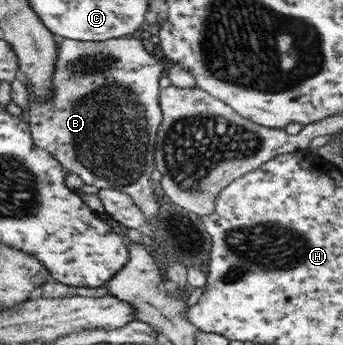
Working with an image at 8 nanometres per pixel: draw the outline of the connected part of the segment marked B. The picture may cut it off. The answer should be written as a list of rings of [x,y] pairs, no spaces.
[[[120,37],[110,40],[103,40],[100,42],[94,41],[81,41],[72,40],[69,38],[63,38],[58,42],[59,58],[56,62],[56,72],[53,76],[54,84],[54,96],[48,99],[48,102],[38,102],[38,99],[34,98],[30,86],[28,89],[28,108],[30,113],[26,114],[26,120],[29,122],[29,127],[32,129],[32,138],[38,146],[45,149],[48,153],[52,154],[54,158],[57,158],[60,163],[69,172],[76,173],[84,182],[90,186],[96,186],[96,188],[112,188],[114,190],[120,190],[129,194],[136,203],[136,206],[140,208],[140,211],[144,213],[145,218],[150,220],[150,218],[156,218],[158,214],[158,202],[154,198],[155,186],[152,186],[152,172],[154,172],[154,152],[156,152],[157,147],[157,137],[156,130],[158,126],[161,126],[160,122],[164,122],[164,114],[160,112],[161,106],[158,106],[158,96],[160,95],[160,88],[158,88],[158,80],[164,72],[164,62],[162,58],[156,58],[156,54],[148,54],[146,48],[142,46],[140,42],[140,37]]]

